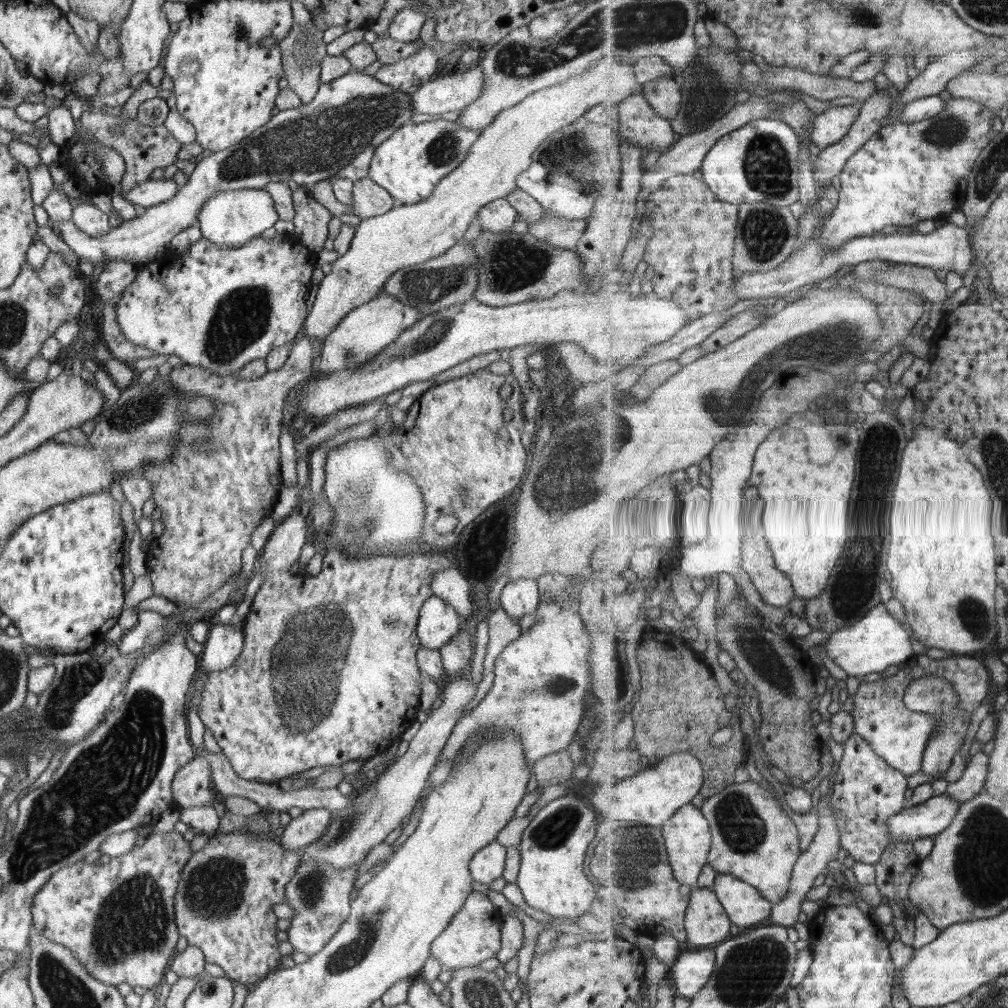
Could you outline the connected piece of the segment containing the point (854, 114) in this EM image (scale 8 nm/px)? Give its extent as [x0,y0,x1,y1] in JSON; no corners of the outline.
[815,103,862,149]

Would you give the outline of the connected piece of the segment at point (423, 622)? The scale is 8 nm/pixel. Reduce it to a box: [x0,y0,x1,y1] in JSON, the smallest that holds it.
[417,595,464,650]

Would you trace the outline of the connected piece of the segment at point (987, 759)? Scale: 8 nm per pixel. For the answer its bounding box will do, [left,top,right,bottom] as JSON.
[948,751,991,803]

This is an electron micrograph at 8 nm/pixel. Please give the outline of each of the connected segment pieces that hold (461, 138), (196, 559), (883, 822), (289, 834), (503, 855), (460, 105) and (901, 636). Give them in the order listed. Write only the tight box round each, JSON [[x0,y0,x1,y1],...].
[[368,118,481,204],[143,335,322,604],[834,733,910,862],[280,807,336,852],[469,841,507,885],[410,64,485,114],[826,602,916,677]]

